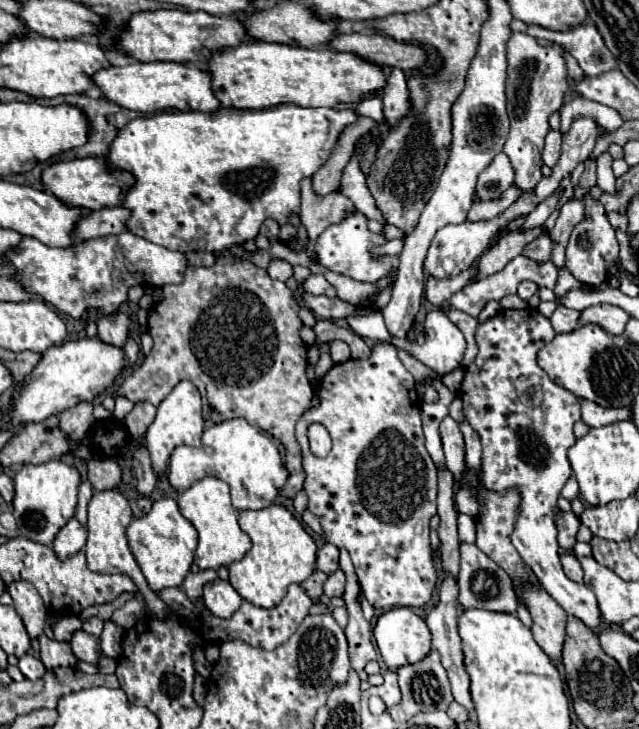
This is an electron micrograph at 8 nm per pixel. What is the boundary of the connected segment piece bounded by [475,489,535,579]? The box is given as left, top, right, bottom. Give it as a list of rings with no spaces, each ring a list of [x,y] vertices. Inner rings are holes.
[[[515,489],[501,493],[493,493],[487,491],[487,495],[483,497],[485,503],[481,507],[481,515],[477,517],[477,547],[487,553],[497,565],[501,565],[511,577],[519,577],[519,579],[535,579],[531,569],[523,563],[523,559],[519,557],[519,553],[515,551],[515,547],[511,545],[511,531],[513,531],[513,523],[515,523],[515,515],[519,509],[519,493]]]

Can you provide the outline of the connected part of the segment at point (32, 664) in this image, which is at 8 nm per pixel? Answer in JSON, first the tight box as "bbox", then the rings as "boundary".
{"bbox":[19,653,45,681],"boundary":[[[27,653],[27,655],[23,655],[19,659],[19,669],[31,681],[37,681],[37,679],[41,679],[45,675],[45,665],[41,663],[41,659],[33,657],[31,653]]]}

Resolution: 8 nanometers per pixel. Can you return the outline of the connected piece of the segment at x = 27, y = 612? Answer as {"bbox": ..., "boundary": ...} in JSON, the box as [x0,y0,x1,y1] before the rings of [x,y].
{"bbox":[7,581,47,639],"boundary":[[[13,581],[7,585],[7,591],[13,597],[13,607],[23,619],[29,637],[37,639],[43,633],[47,619],[47,607],[39,591],[29,581]]]}

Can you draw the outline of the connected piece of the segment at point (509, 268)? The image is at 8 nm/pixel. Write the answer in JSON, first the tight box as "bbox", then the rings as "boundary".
{"bbox":[449,255,557,317],"boundary":[[[517,255],[513,261],[509,261],[509,263],[505,265],[505,269],[501,269],[501,271],[497,271],[497,273],[485,277],[485,279],[479,279],[479,281],[475,281],[475,283],[463,287],[459,293],[455,293],[455,295],[449,299],[449,307],[461,309],[461,311],[469,313],[471,317],[477,317],[477,315],[481,313],[481,309],[485,307],[487,301],[491,301],[491,299],[501,301],[505,295],[515,293],[515,291],[517,291],[517,285],[519,285],[523,279],[535,281],[539,287],[549,287],[549,289],[553,289],[553,287],[555,287],[555,281],[557,281],[557,269],[553,267],[551,261],[545,263],[545,265],[539,265],[539,263],[535,263],[533,259],[529,259],[529,257],[525,257],[525,255]]]}

